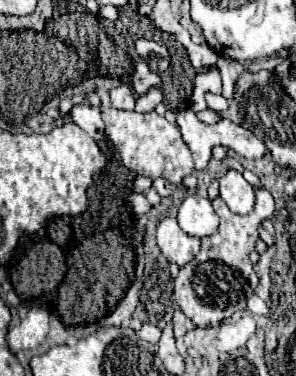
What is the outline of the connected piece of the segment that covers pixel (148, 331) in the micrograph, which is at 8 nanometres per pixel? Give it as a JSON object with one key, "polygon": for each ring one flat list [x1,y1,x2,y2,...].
{"polygon":[[143,324,137,334,141,336,141,340,145,340,149,344,157,344,161,338,161,330,155,324]]}

